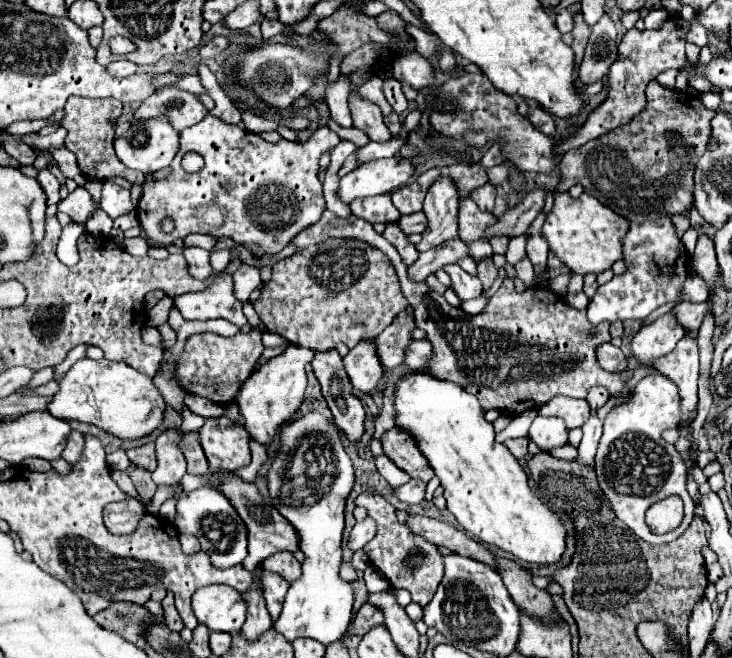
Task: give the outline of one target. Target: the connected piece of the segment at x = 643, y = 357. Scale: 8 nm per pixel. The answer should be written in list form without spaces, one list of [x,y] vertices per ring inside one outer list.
[[[672,313],[658,317],[654,323],[644,325],[630,341],[632,357],[642,367],[652,367],[656,359],[668,355],[680,337],[684,337],[686,329],[676,323]]]

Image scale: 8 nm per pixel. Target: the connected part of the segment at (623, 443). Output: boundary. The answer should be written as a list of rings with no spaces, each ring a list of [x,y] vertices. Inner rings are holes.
[[[658,371],[650,377],[646,375],[642,381],[638,381],[628,401],[614,405],[604,419],[604,435],[596,453],[594,469],[600,481],[600,489],[610,499],[612,509],[640,539],[654,545],[678,539],[688,529],[696,509],[686,489],[686,463],[678,449],[662,439],[662,431],[676,429],[680,425],[680,419],[682,407],[678,385]],[[642,435],[650,441],[642,441]],[[674,493],[684,499],[684,521],[676,529],[668,531],[668,535],[658,535],[646,525],[644,513],[652,503]]]

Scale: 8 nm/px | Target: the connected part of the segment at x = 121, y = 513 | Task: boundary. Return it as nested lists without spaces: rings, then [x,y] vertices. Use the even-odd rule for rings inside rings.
[[[126,499],[124,503],[112,503],[104,509],[104,525],[114,535],[130,535],[144,515],[144,505],[138,499]]]

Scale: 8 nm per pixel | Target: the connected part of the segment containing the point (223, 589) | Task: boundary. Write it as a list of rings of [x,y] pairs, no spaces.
[[[212,585],[198,589],[192,595],[192,607],[198,623],[208,625],[210,631],[234,633],[246,619],[248,603],[236,589],[228,585]]]

